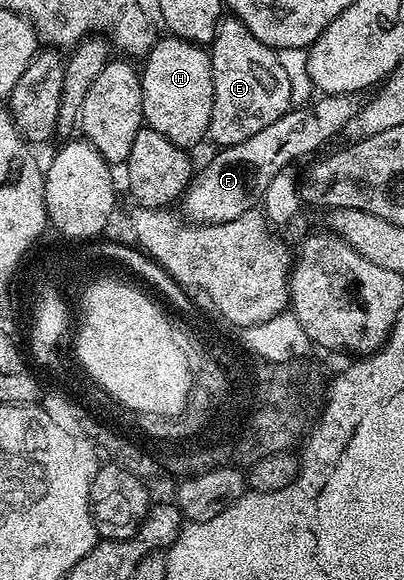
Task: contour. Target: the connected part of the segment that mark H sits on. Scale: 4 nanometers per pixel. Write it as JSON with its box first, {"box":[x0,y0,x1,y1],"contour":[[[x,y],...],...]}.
{"box":[142,35,213,150],"contour":[[[163,35],[156,40],[142,64],[143,119],[146,128],[157,131],[157,135],[165,135],[169,143],[190,150],[191,145],[208,136],[209,119],[213,115],[213,71],[210,52],[193,41],[186,41],[174,35]]]}

